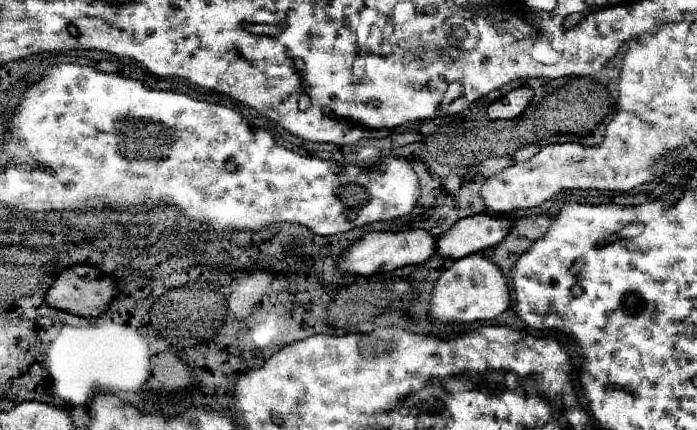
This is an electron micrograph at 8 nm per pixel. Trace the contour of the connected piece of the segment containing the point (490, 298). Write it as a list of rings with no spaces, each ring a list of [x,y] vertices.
[[[472,253],[468,257],[456,259],[450,263],[450,269],[444,269],[438,279],[432,295],[430,317],[434,323],[474,323],[496,319],[510,305],[510,293],[506,285],[506,277],[500,267],[486,259],[482,253]]]

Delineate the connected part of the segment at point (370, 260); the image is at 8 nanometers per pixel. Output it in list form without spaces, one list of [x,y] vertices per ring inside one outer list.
[[[406,229],[396,233],[380,231],[380,233],[362,235],[338,261],[338,267],[348,273],[374,275],[374,273],[388,273],[412,263],[424,263],[434,255],[436,255],[436,237],[430,231],[424,231],[424,229]]]

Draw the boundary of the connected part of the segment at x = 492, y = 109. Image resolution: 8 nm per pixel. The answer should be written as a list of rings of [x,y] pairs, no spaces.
[[[528,87],[514,89],[514,91],[510,91],[508,95],[500,97],[498,101],[494,101],[488,107],[488,117],[492,121],[496,121],[496,119],[514,119],[528,107],[532,97],[534,97],[534,91],[528,89]]]

